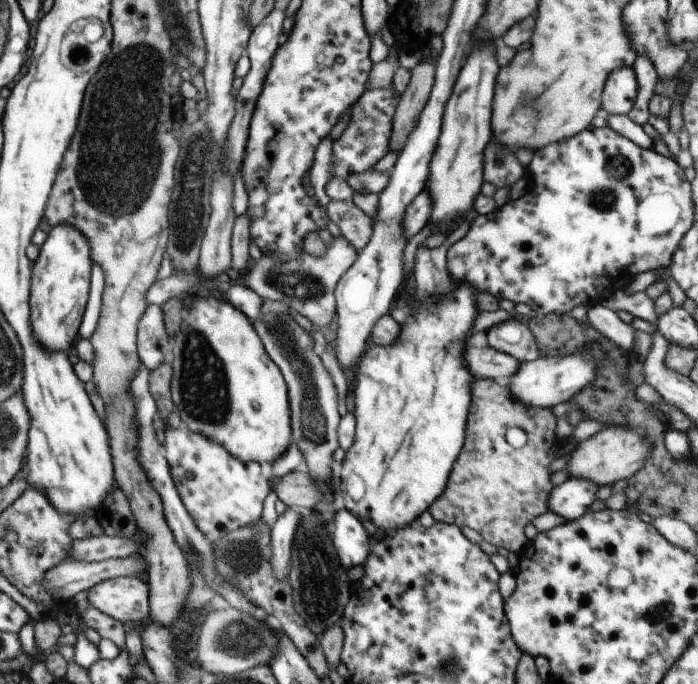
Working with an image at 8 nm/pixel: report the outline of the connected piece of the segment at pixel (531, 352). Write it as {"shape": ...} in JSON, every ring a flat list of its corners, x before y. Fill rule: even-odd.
{"shape":[[511,317,502,324,492,326,486,334,486,340,498,352,510,354,521,363,533,361,540,356,534,335,520,317]]}

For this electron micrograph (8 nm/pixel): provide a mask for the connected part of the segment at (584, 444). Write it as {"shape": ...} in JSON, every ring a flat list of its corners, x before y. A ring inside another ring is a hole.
{"shape":[[605,426,597,432,580,441,578,446,570,453,569,463,566,465,569,478,584,478,594,482,596,486,613,485,619,480,626,480,636,474,644,466,650,450,646,446,646,438,629,426]]}

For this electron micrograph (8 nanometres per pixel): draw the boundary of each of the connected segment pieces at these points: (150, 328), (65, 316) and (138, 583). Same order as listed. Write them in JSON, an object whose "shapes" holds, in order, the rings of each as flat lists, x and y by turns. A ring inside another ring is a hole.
{"shapes":[[[158,305,147,306,138,328,139,359,151,371,160,368,164,360,169,359,171,353,170,340,166,326,164,326,164,313]],[[60,224,47,234,35,261,30,301,36,342,46,350,70,350,78,334,78,326,83,324,80,320,84,306,90,303,88,292,91,292,90,270,93,263,91,246,80,230,68,224]],[[118,576,92,586,88,603,100,612,127,625,149,618,149,583,138,577]]]}

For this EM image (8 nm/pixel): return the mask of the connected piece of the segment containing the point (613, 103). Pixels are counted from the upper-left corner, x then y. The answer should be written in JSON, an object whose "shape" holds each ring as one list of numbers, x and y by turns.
{"shape":[[620,66,609,74,600,98,601,113,627,115,635,103,638,81,633,67]]}

